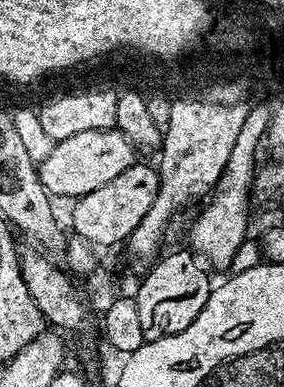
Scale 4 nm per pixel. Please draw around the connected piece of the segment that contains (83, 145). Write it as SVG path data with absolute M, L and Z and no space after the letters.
M113 128L66 136L66 140L53 145L52 151L45 158L39 159L38 169L42 184L53 199L75 200L94 192L94 188L102 188L102 184L110 184L114 176L126 172L126 168L135 166L137 161L137 147L123 132Z

